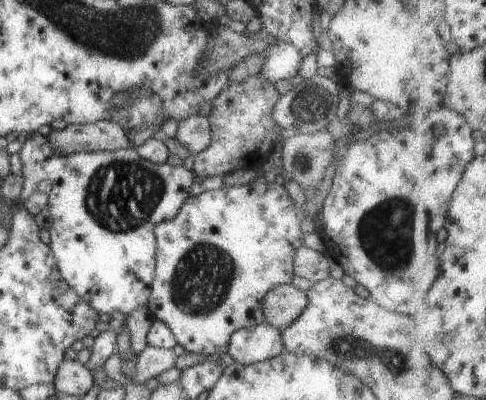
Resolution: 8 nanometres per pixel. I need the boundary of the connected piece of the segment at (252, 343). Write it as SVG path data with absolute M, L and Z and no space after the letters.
M267 323L235 330L229 338L227 353L241 365L274 358L285 350L280 332Z

